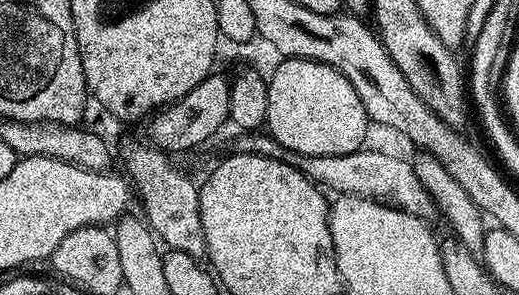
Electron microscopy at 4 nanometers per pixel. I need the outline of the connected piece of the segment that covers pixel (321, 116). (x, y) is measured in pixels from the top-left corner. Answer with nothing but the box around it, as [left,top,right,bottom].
[267,57,371,156]

